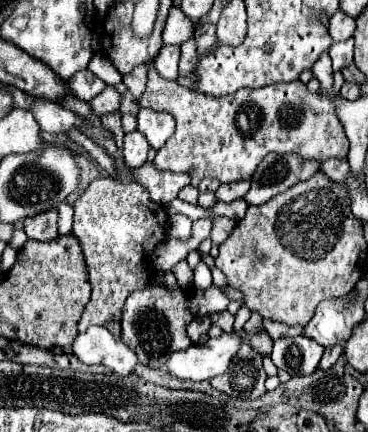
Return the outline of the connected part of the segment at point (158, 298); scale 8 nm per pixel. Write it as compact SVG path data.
M147 286L143 290L135 290L133 294L129 294L121 320L121 338L129 348L133 348L141 364L149 368L161 368L171 352L185 350L191 346L185 326L193 316L187 312L185 300L185 290L169 290L165 286Z

